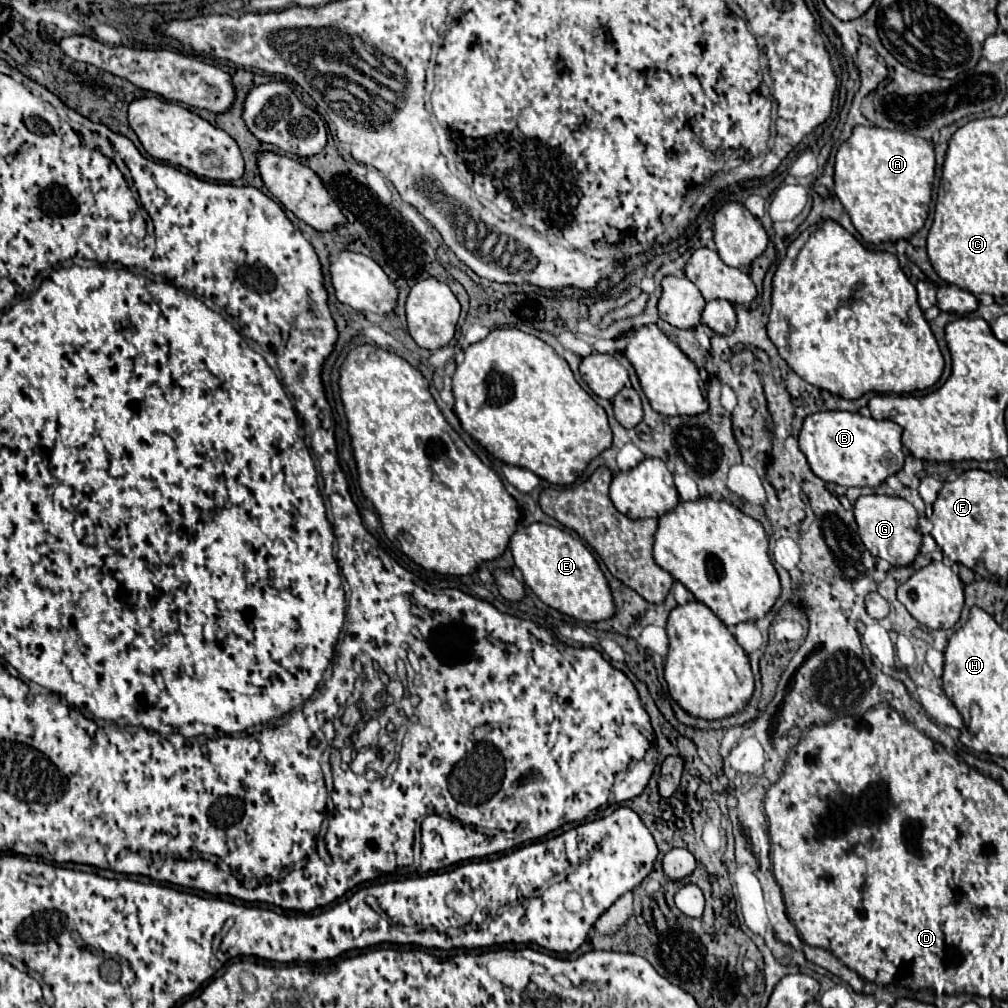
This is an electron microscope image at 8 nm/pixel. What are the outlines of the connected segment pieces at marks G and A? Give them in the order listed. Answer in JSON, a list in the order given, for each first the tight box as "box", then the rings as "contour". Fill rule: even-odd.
[{"box":[855,494,921,566],"contour":[[[869,494],[855,502],[855,520],[859,526],[859,536],[867,550],[887,560],[893,566],[911,566],[921,548],[921,532],[917,524],[917,510],[903,498]]]},{"box":[835,126,935,244],"contour":[[[855,126],[853,128],[853,134],[849,140],[845,140],[837,154],[835,154],[835,194],[839,198],[839,202],[843,204],[843,208],[847,210],[853,226],[857,228],[857,232],[863,236],[863,240],[871,242],[871,244],[879,244],[879,242],[895,242],[899,238],[911,238],[917,230],[923,228],[925,224],[925,218],[929,214],[929,204],[931,204],[931,188],[933,188],[933,180],[935,180],[935,154],[933,154],[933,146],[923,140],[923,138],[917,138],[915,134],[909,134],[909,132],[899,132],[899,130],[887,130],[887,128],[877,128],[877,126]]]}]

